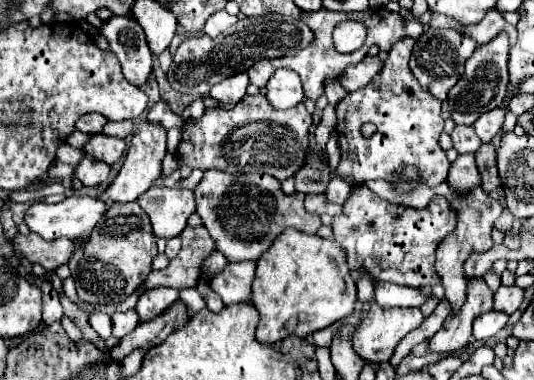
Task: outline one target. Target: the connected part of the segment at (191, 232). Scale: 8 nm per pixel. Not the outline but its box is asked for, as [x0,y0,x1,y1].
[141,227,215,291]

